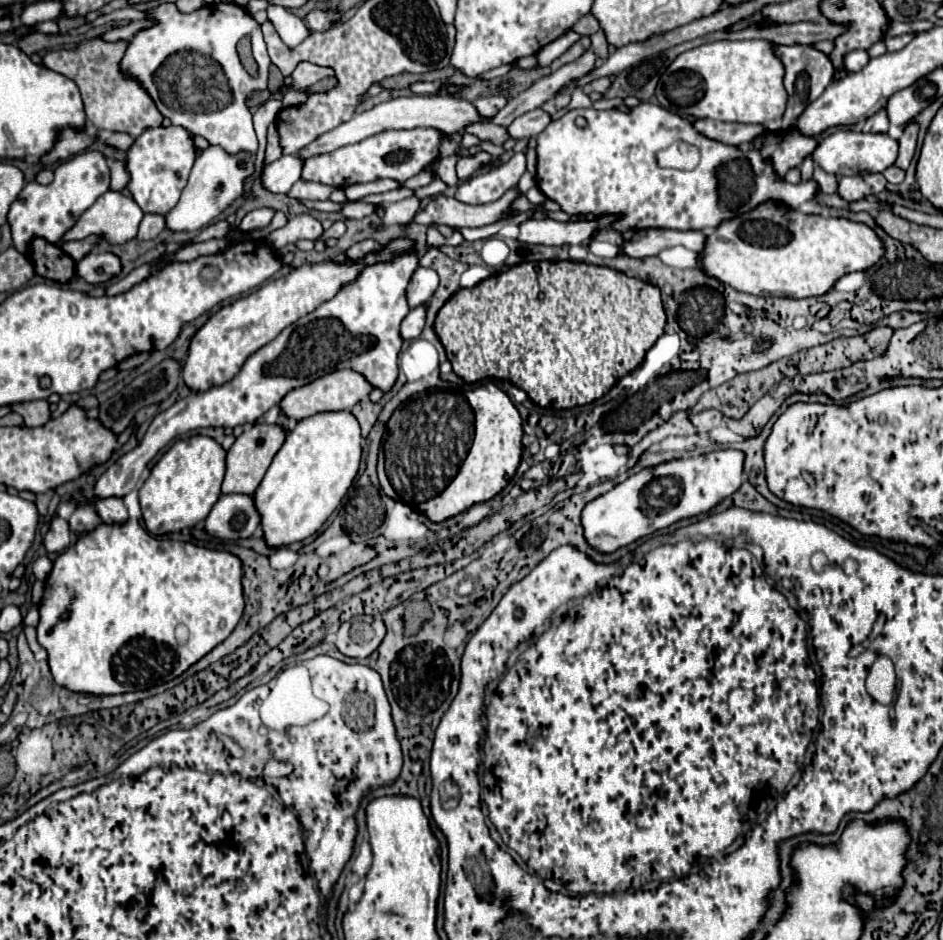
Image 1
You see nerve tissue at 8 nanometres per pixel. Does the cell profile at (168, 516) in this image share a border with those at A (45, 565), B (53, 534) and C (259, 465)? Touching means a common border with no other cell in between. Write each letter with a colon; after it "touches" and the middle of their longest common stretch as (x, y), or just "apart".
A: apart
B: apart
C: touches (225, 471)

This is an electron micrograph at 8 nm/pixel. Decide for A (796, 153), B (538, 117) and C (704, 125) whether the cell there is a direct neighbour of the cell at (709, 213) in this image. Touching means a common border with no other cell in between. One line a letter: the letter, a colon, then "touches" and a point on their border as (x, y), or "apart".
A: touches (773, 170)
B: touches (544, 129)
C: touches (708, 137)

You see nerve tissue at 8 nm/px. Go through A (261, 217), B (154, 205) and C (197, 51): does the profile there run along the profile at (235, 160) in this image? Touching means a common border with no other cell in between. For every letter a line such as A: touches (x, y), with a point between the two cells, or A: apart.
A: apart
B: touches (184, 185)
C: touches (232, 152)

